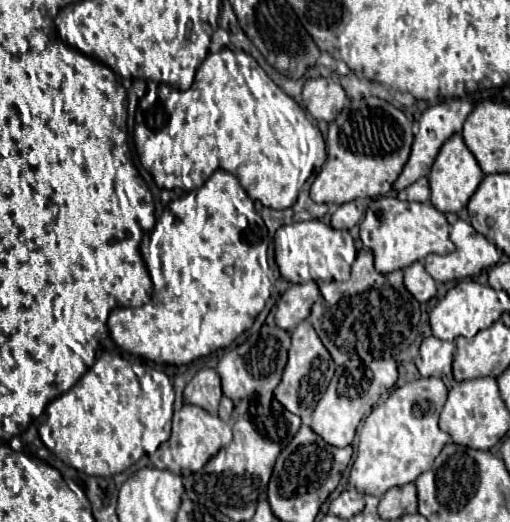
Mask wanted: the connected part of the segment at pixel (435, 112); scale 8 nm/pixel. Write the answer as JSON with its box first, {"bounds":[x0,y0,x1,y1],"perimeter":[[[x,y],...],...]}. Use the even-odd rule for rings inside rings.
{"bounds":[393,100,473,190],"perimeter":[[[447,100],[447,102],[441,102],[437,106],[431,106],[427,108],[421,118],[419,118],[419,126],[417,126],[417,134],[415,134],[415,142],[413,142],[413,148],[411,148],[411,156],[407,160],[407,164],[403,166],[403,172],[399,174],[399,178],[393,182],[393,190],[403,190],[407,186],[411,186],[417,178],[421,176],[427,176],[429,170],[431,170],[431,164],[439,152],[439,148],[443,146],[443,142],[455,134],[455,132],[461,132],[461,126],[467,118],[467,114],[471,112],[473,108],[473,102],[463,102],[463,100]]]}

